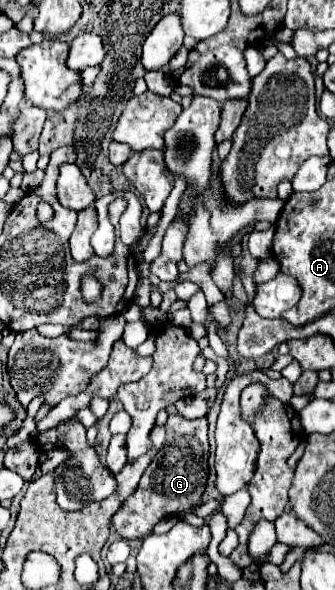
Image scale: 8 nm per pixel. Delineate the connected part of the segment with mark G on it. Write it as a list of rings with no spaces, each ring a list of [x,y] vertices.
[[[172,412],[168,414],[166,422],[164,448],[154,456],[152,464],[146,468],[136,492],[112,516],[112,526],[126,540],[144,538],[152,534],[152,528],[162,518],[196,508],[200,504],[206,480],[208,480],[208,422],[206,418],[188,420],[178,412]]]

